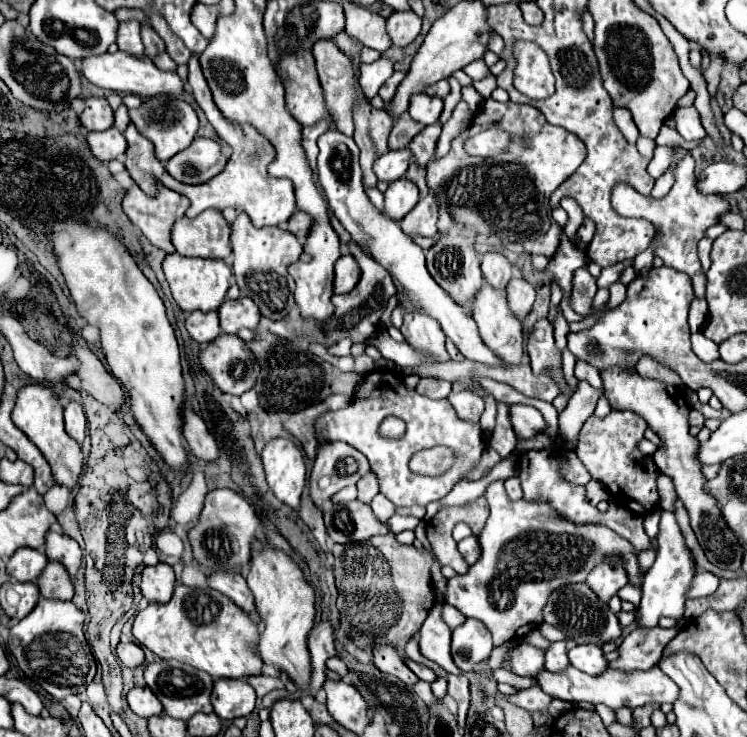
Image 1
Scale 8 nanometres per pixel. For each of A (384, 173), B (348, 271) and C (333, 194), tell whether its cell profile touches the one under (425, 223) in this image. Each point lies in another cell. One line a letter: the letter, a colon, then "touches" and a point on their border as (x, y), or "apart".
A: apart
B: apart
C: touches (402, 230)

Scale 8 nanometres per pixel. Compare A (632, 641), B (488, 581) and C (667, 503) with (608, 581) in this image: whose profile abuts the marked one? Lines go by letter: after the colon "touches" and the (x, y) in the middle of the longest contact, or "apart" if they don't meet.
A: apart
B: touches (605, 559)
C: apart

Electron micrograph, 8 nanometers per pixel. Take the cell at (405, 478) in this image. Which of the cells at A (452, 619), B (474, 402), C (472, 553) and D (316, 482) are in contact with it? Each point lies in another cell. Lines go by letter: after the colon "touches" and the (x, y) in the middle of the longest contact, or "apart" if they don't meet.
A: apart
B: touches (457, 414)
C: apart
D: touches (353, 447)

